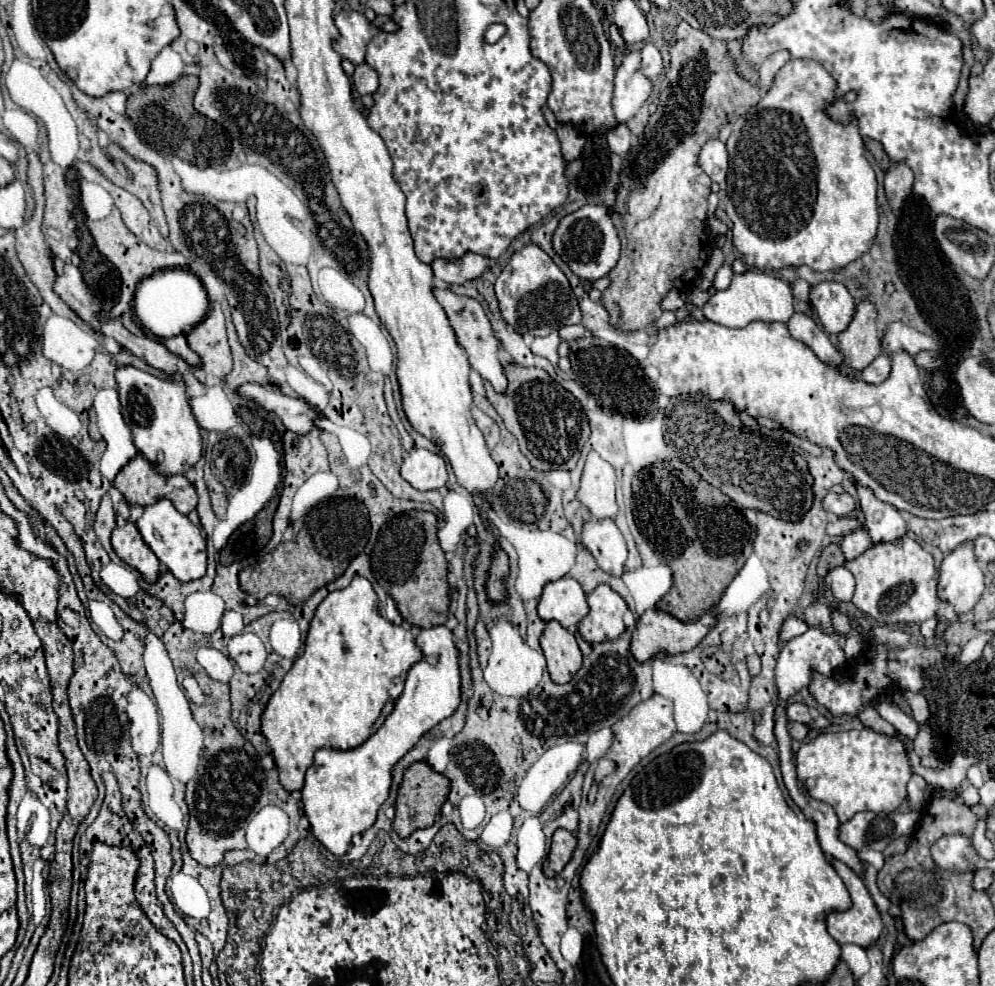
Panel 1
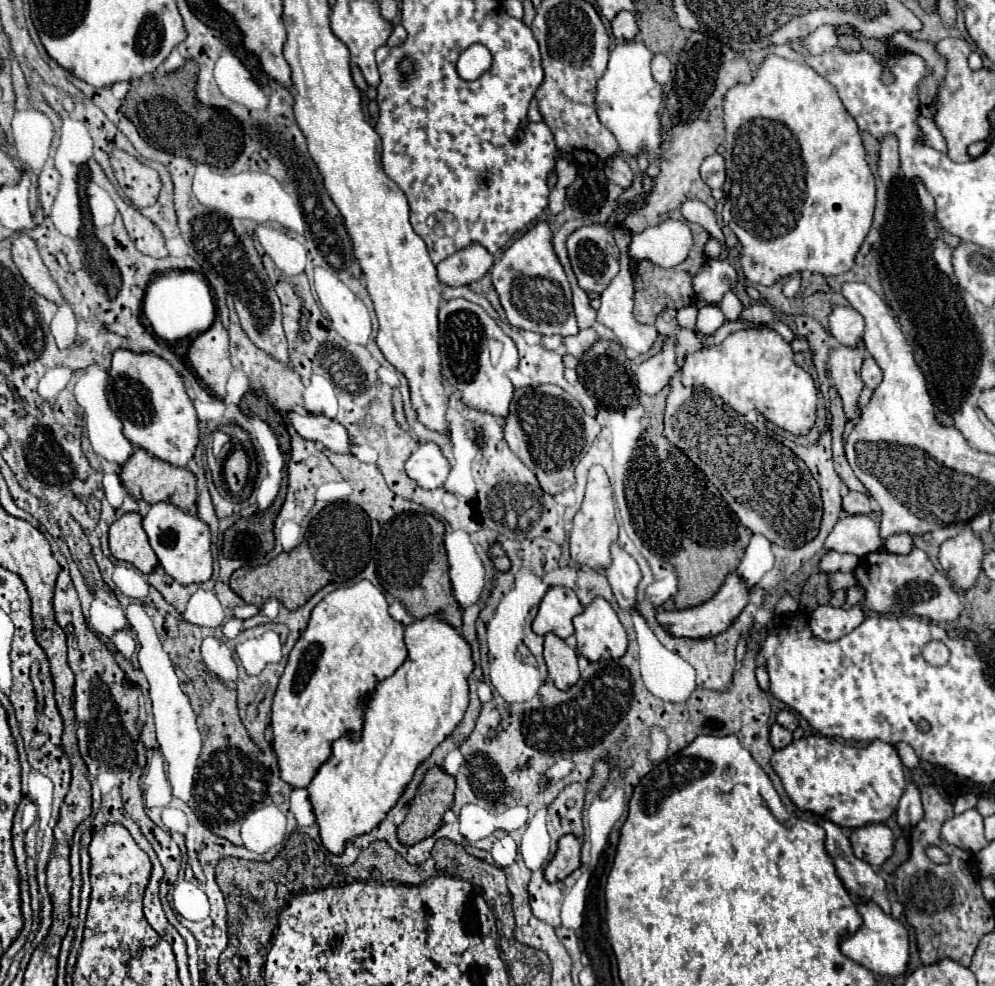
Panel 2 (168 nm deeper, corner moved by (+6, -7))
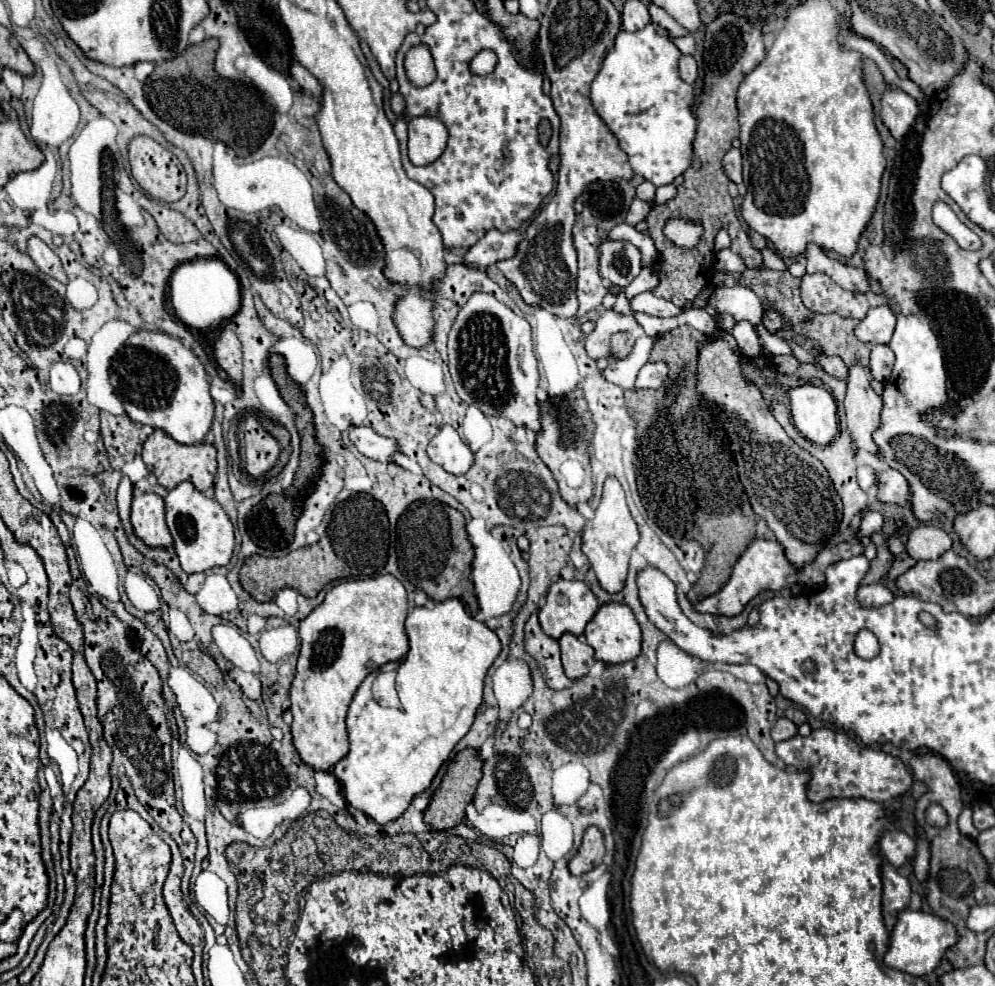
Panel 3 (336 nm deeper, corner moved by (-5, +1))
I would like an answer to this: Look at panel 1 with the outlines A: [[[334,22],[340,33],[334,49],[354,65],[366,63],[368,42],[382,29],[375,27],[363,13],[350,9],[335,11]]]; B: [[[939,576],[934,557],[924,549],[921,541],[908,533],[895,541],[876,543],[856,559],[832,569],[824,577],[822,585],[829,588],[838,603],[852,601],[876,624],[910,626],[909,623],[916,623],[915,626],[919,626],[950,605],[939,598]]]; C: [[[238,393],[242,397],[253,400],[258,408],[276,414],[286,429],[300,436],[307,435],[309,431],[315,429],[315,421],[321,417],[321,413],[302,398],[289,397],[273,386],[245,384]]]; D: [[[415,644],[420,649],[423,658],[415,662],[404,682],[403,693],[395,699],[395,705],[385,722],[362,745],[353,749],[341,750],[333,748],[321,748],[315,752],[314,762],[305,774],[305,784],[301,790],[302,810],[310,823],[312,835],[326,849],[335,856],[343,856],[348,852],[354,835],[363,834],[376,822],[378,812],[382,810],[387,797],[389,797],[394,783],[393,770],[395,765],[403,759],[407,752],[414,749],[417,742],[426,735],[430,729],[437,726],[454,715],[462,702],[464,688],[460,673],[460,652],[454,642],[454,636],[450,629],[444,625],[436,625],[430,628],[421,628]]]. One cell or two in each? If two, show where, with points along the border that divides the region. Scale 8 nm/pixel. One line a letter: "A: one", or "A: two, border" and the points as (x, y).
A: one
B: two, border (841, 566), (844, 566), (853, 575), (855, 580), (852, 600)
C: one
D: one

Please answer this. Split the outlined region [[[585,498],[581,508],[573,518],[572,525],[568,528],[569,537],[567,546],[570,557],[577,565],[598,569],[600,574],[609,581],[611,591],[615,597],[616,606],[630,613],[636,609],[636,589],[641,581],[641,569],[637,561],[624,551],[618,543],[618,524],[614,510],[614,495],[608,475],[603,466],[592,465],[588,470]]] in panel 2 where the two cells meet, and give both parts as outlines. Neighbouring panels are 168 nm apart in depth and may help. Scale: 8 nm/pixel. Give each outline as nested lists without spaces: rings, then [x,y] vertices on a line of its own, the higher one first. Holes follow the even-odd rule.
[[[603,466],[590,467],[586,487],[581,508],[577,510],[573,523],[568,528],[567,546],[571,544],[571,550],[568,549],[568,552],[577,565],[585,565],[593,569],[605,568],[612,562],[610,547],[613,542],[618,541],[618,524],[615,520],[611,483]]]
[[[618,541],[610,547],[612,562],[605,568],[598,569],[600,574],[609,581],[611,591],[615,597],[616,606],[630,613],[636,609],[636,589],[641,581],[641,569],[637,561],[624,551]]]

